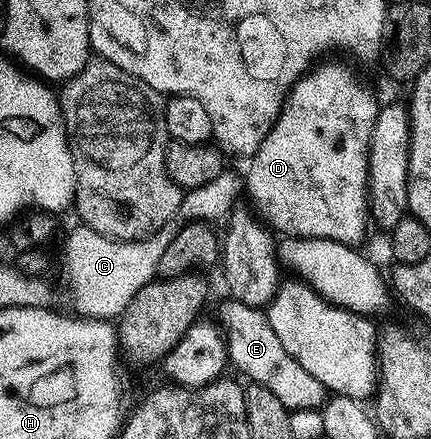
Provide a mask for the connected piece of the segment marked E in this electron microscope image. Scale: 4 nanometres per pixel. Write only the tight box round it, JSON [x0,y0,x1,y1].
[218,299,328,411]

